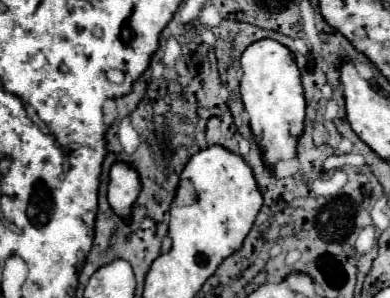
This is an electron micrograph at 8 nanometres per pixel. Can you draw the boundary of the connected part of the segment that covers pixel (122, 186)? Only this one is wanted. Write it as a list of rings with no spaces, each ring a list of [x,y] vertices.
[[[123,160],[113,162],[109,170],[107,200],[113,212],[125,224],[131,224],[131,210],[133,210],[137,196],[139,196],[139,174],[135,174],[135,166]]]

